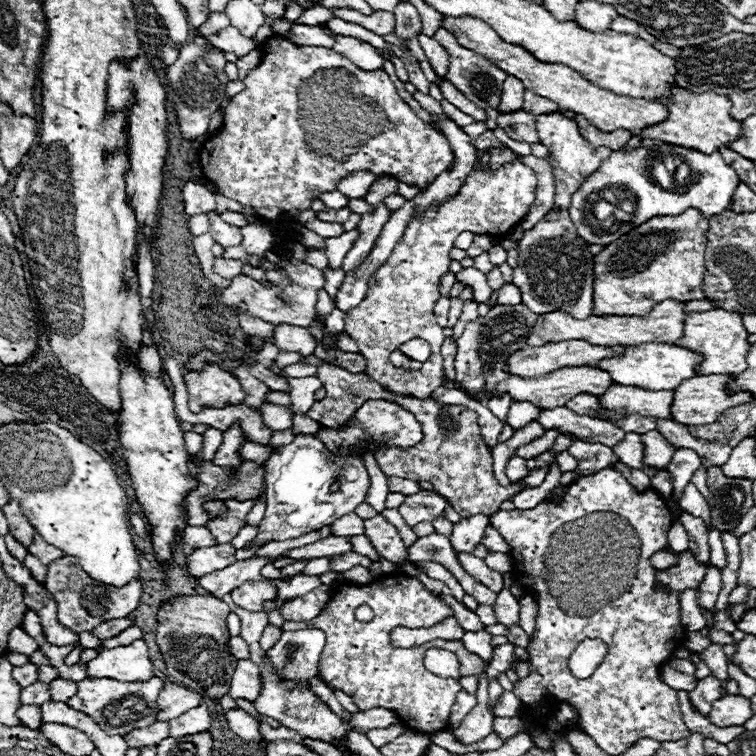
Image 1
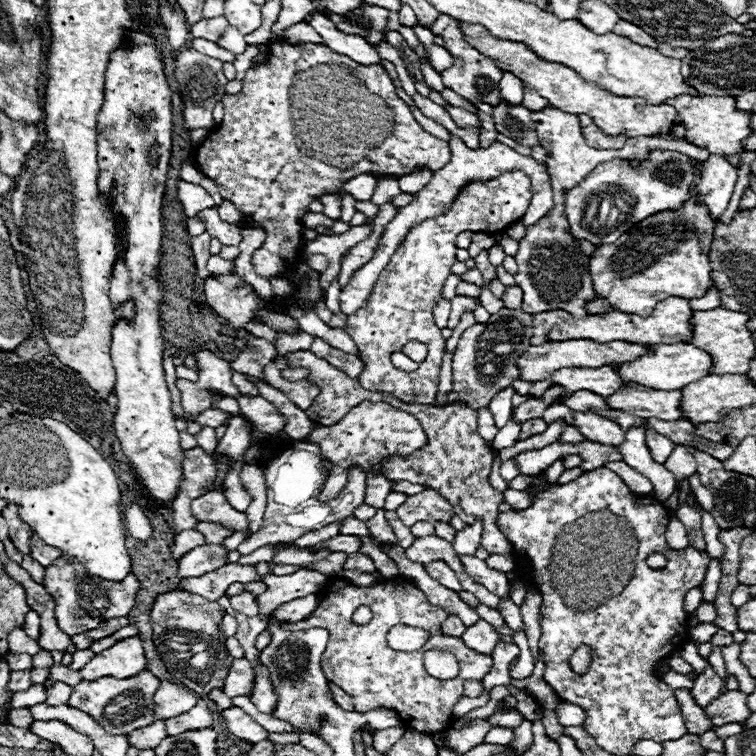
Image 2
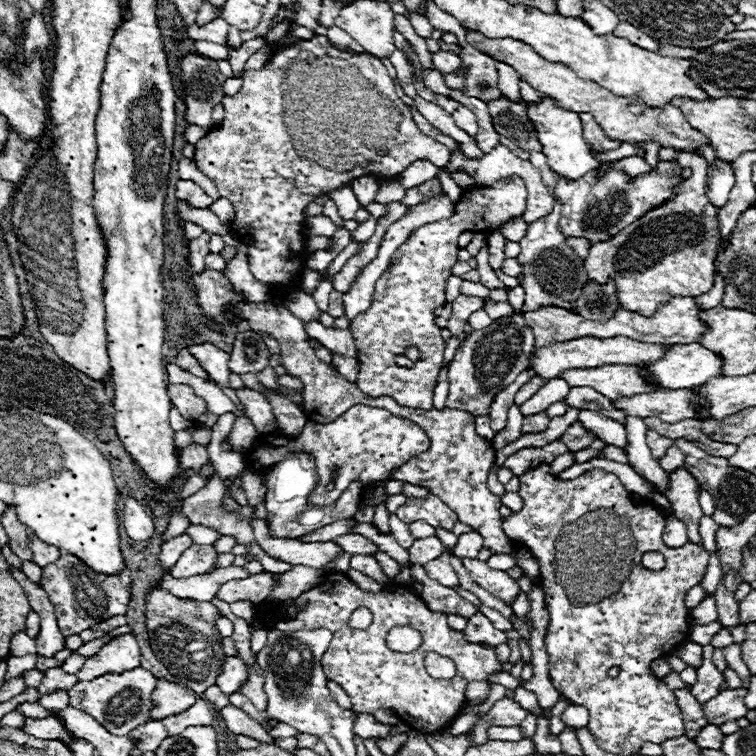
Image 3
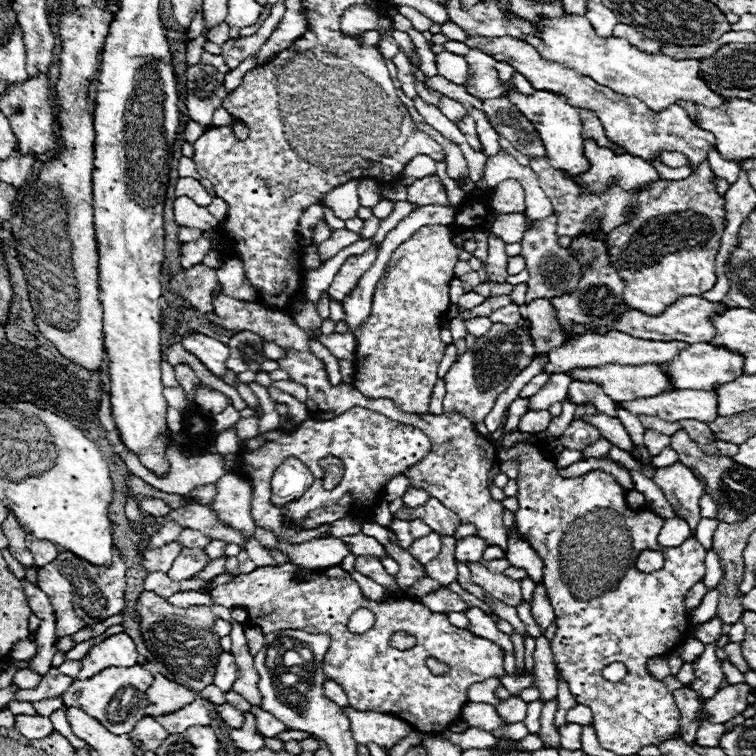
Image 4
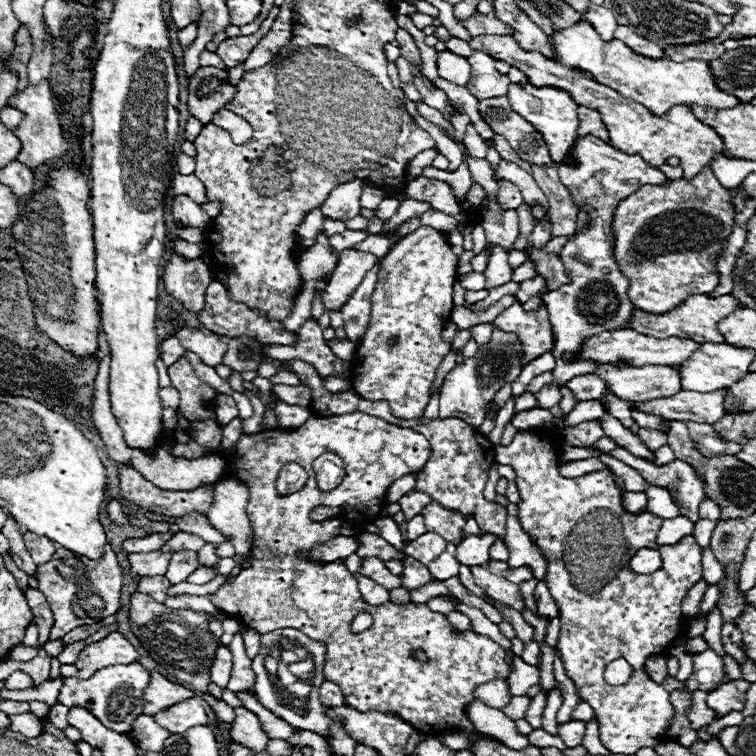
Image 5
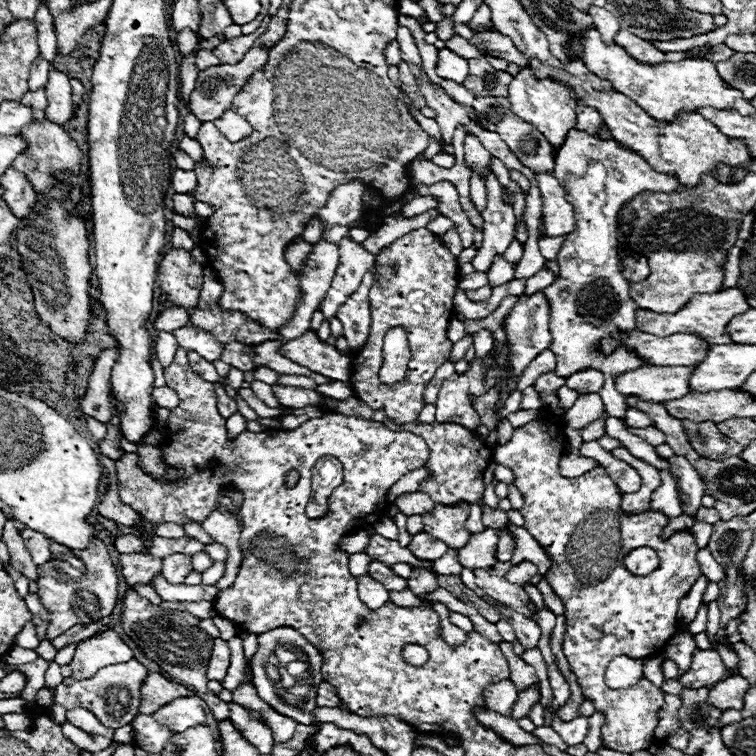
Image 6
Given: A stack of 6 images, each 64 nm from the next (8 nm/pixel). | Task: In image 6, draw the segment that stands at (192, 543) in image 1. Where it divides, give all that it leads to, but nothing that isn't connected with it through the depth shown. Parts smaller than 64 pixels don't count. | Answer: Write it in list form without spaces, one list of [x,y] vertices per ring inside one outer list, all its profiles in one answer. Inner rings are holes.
[[[120,554],[120,574],[130,588],[146,584],[152,576],[160,574],[160,568],[162,560],[148,554]]]

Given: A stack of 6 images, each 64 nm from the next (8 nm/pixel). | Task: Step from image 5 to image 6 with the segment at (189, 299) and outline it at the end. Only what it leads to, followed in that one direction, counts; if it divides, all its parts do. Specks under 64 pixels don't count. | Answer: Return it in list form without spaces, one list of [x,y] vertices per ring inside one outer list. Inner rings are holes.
[[[172,248],[158,264],[158,286],[168,294],[172,304],[194,308],[202,288],[202,266],[192,260],[190,252]]]

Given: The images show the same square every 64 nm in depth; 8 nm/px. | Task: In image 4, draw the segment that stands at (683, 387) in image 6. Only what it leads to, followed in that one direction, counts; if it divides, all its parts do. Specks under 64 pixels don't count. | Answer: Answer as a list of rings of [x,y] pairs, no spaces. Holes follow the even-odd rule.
[[[608,364],[598,368],[572,370],[572,380],[596,382],[614,402],[650,398],[672,392],[674,384],[660,366],[620,366]]]

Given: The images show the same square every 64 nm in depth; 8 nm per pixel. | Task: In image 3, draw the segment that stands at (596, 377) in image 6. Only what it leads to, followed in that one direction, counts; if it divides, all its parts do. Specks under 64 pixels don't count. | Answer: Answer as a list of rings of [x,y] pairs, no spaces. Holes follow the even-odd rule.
[[[574,386],[570,388],[570,394],[568,394],[568,400],[566,400],[568,406],[572,408],[578,408],[578,410],[596,410],[608,418],[614,418],[618,422],[626,422],[626,414],[624,410],[618,410],[612,400],[604,398],[600,392],[592,390],[590,386]]]

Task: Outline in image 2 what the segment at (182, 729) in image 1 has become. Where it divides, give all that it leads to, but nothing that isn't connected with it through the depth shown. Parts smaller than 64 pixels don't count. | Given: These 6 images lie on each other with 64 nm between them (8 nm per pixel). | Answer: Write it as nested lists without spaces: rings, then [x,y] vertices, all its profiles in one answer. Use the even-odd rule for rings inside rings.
[[[200,698],[200,702],[192,710],[188,710],[188,712],[176,716],[176,718],[168,718],[164,722],[166,722],[168,736],[176,736],[176,734],[180,734],[184,730],[210,728],[212,726],[212,712],[208,710],[206,702]]]

